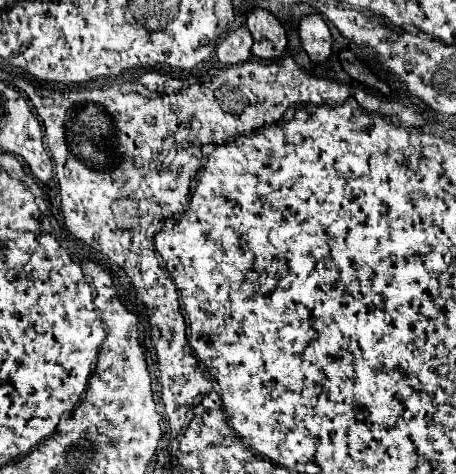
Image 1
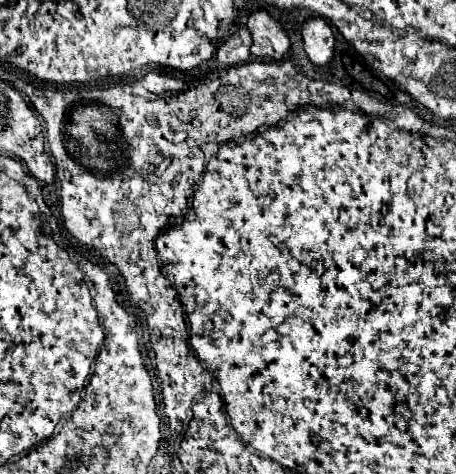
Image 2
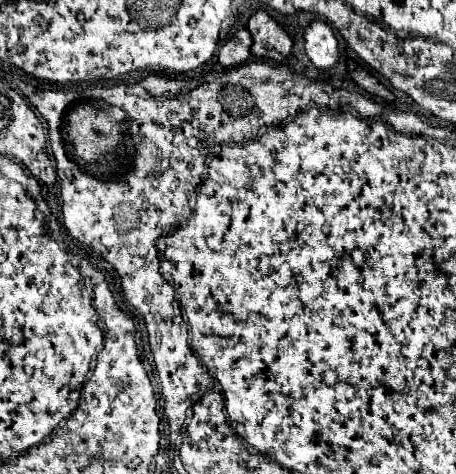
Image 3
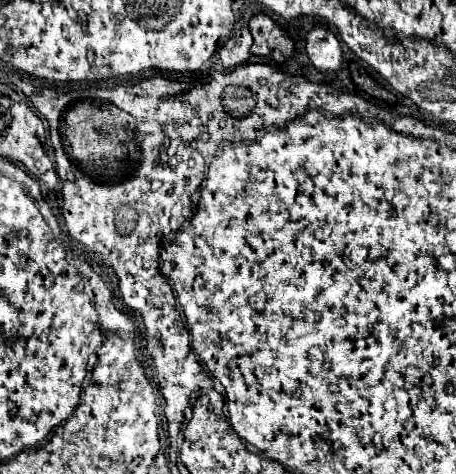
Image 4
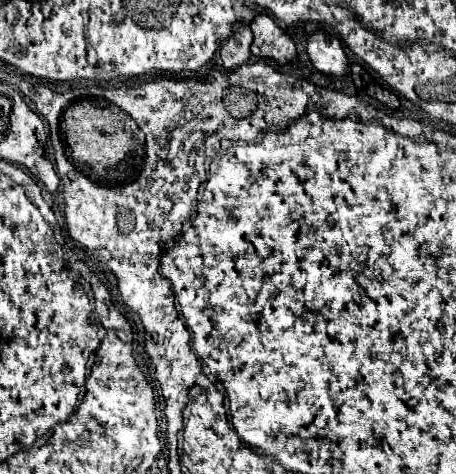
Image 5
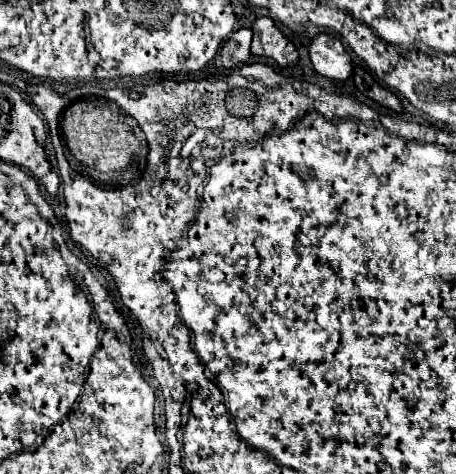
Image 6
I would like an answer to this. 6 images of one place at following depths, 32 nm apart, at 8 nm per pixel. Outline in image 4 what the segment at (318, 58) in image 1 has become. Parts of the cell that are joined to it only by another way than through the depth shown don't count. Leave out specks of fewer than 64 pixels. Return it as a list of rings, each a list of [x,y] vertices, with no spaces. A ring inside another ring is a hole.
[[[316,26],[306,38],[306,52],[320,72],[336,72],[342,68],[344,56],[338,38],[322,26]]]

